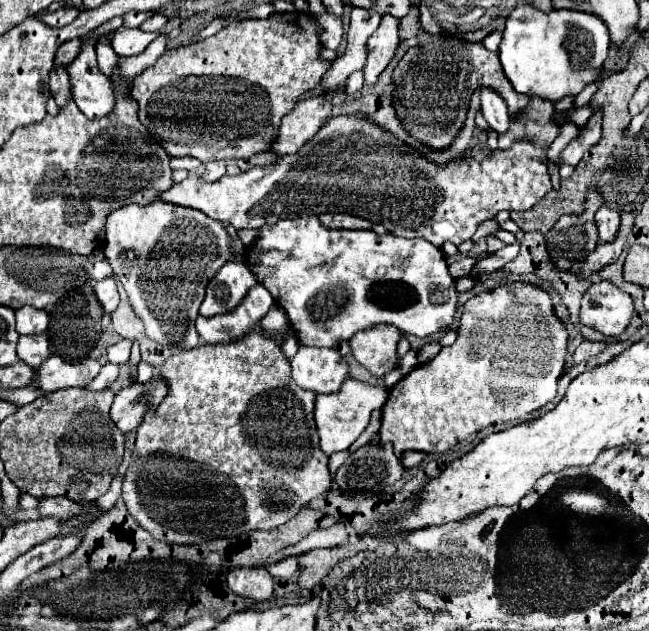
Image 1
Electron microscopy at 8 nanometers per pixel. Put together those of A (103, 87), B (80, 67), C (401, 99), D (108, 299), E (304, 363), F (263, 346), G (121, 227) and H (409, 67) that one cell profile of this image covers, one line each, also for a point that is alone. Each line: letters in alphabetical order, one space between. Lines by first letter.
A B
C H
D
E
F
G

